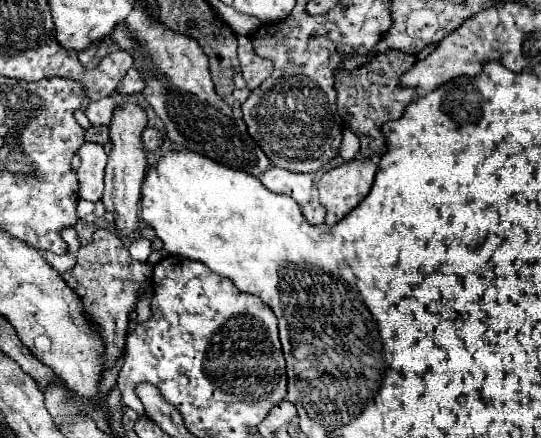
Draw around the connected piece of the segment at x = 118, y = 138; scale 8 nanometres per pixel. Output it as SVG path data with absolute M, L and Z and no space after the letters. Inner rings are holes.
M126 95L124 97L124 105L116 107L112 123L110 123L110 141L112 141L112 151L108 153L108 163L106 163L106 189L104 189L104 197L102 203L106 205L106 211L110 211L114 215L114 223L116 229L130 237L136 233L136 223L138 223L138 201L140 201L140 185L144 179L144 171L146 171L146 153L142 147L142 131L148 125L148 117L144 113L142 107L138 107L138 103Z

